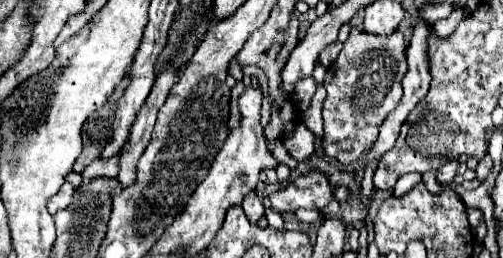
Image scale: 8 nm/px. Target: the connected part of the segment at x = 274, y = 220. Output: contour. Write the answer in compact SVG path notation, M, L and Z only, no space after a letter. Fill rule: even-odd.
M264 197L262 199L262 203L265 208L264 217L268 220L268 224L270 224L270 226L274 226L274 228L284 228L284 220L282 220L282 216L280 216L278 212L274 212L274 210L272 210L269 199Z

